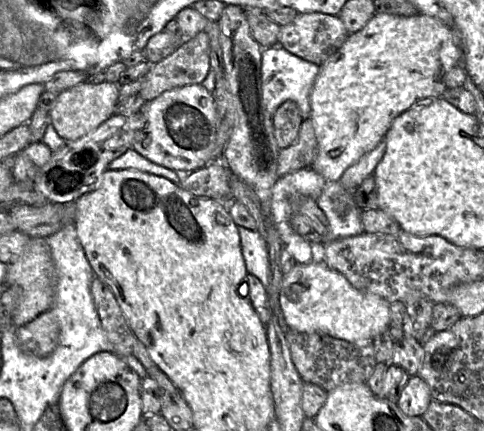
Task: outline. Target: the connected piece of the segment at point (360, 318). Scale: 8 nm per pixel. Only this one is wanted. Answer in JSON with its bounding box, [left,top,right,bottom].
[279,263,390,345]

